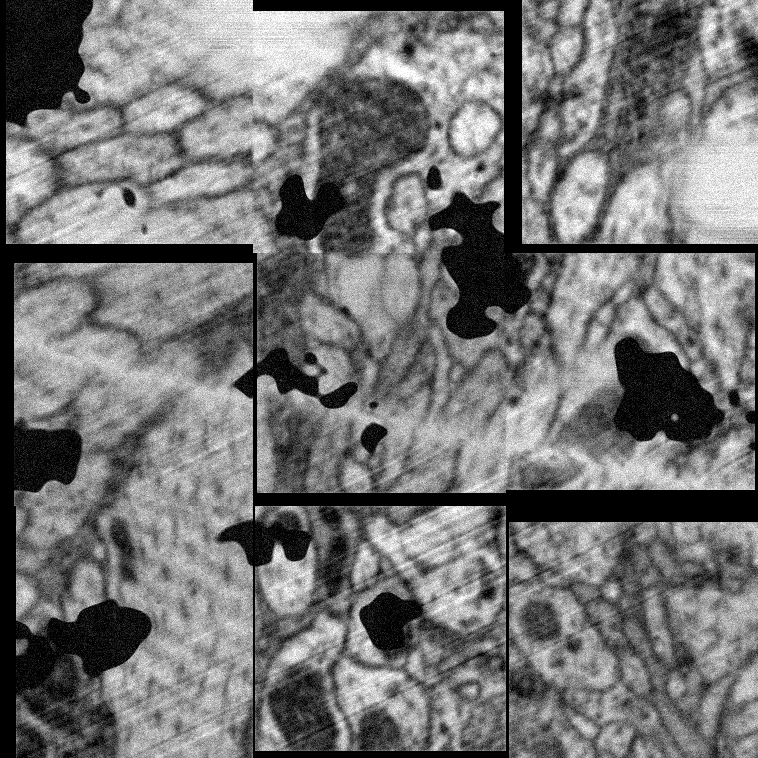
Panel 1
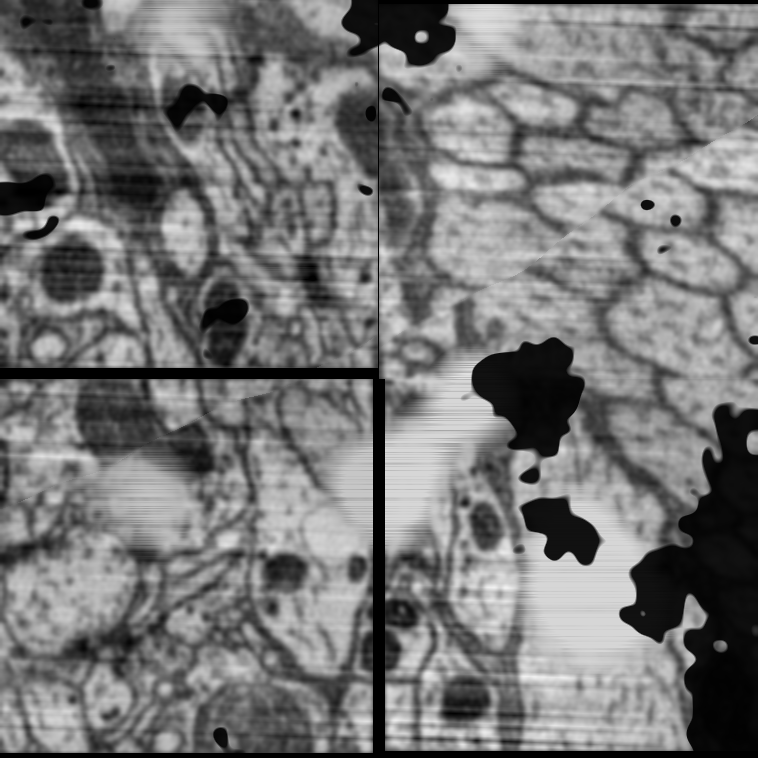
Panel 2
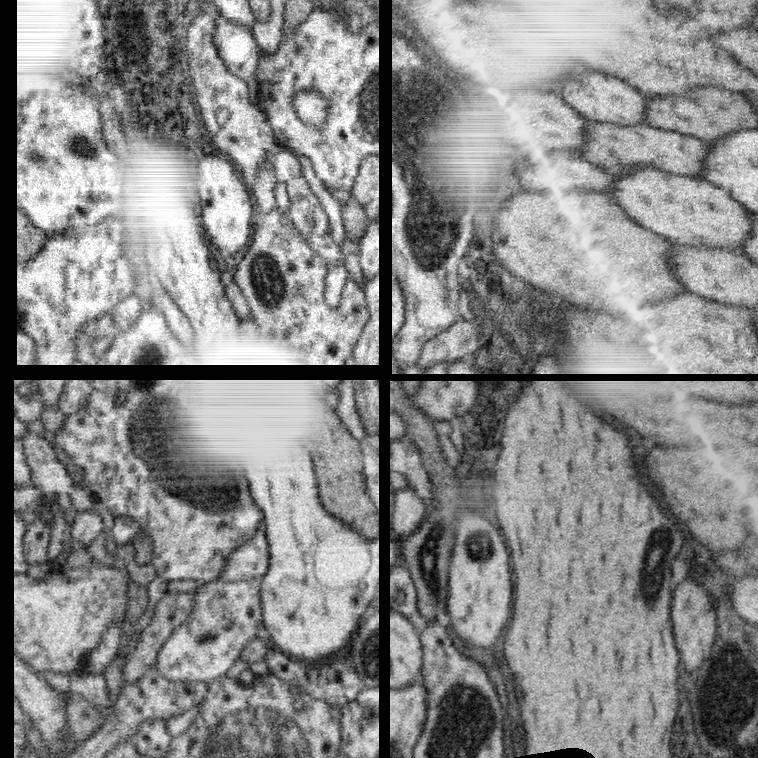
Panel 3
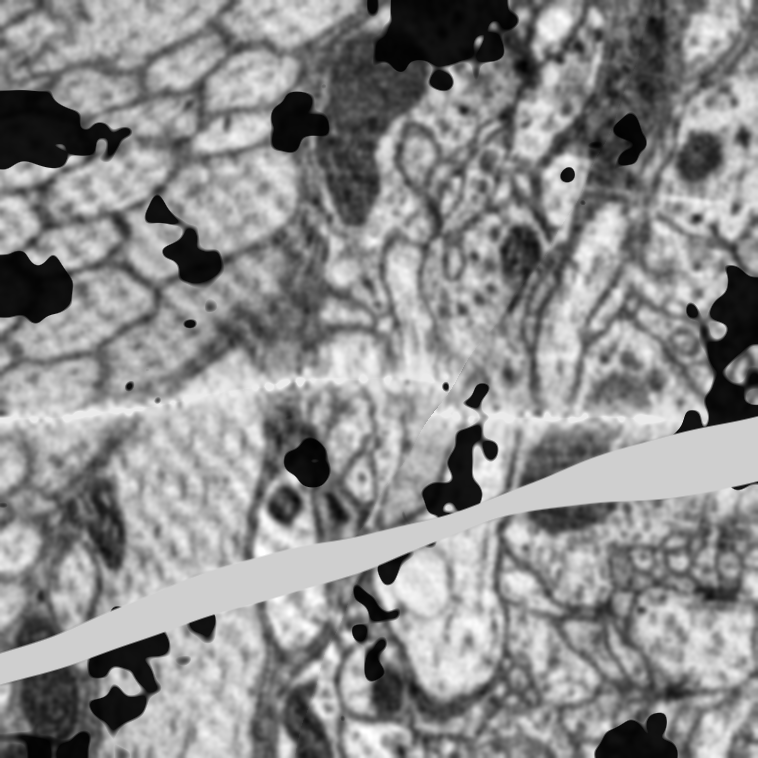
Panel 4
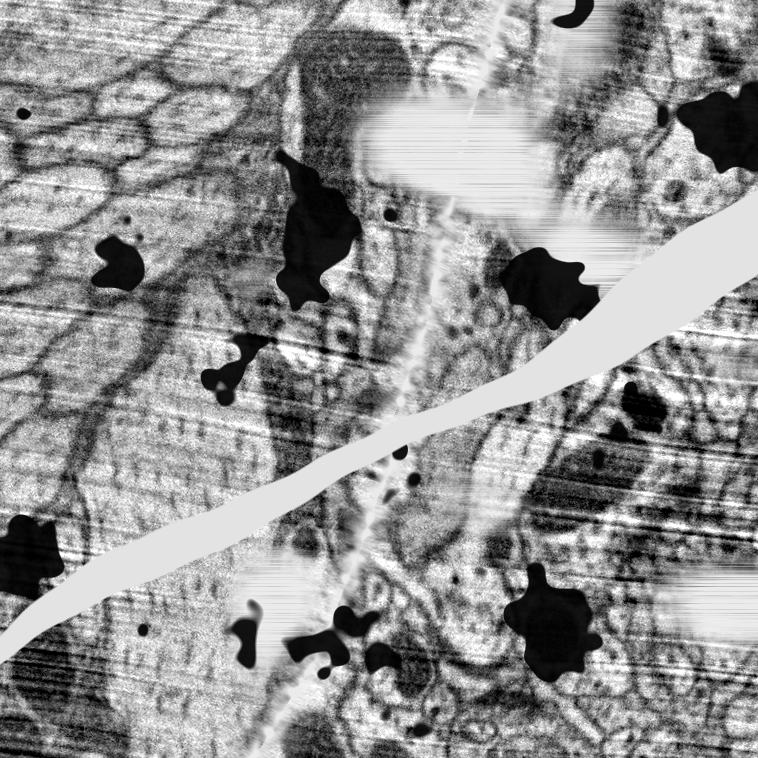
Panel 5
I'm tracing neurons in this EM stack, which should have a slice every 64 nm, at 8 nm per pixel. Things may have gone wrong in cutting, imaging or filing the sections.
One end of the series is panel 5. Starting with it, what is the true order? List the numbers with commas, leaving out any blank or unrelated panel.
5, 1, 3, 4, 2

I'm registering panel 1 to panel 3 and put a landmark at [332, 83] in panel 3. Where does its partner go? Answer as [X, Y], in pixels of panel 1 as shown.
[453, 103]

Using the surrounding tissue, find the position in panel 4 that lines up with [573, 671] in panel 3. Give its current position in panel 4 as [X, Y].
[200, 663]

